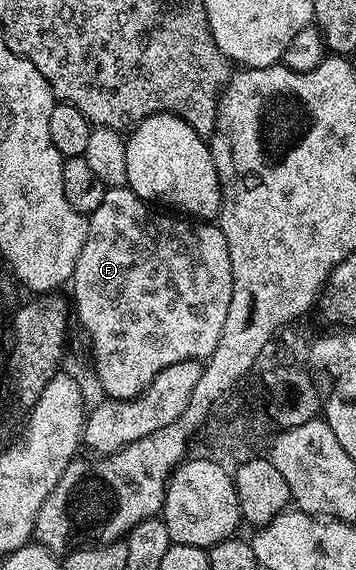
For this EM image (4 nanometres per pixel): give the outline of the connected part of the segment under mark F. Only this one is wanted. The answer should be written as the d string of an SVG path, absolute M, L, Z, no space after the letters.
M126 187L108 188L105 199L101 199L101 207L89 215L85 247L81 247L81 255L77 259L77 267L73 278L75 285L75 301L73 297L73 313L79 316L87 337L91 340L91 353L95 356L95 377L104 389L106 396L112 401L128 401L139 396L165 367L173 363L190 361L202 351L210 351L217 347L217 339L221 339L221 327L225 327L225 315L229 315L229 299L233 295L233 267L229 267L229 243L225 243L225 235L218 224L208 223L203 219L188 219L183 215L168 215L166 212L154 213L148 202L142 201L133 190Z

